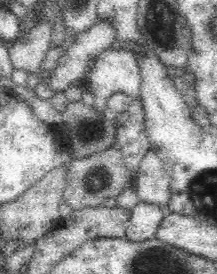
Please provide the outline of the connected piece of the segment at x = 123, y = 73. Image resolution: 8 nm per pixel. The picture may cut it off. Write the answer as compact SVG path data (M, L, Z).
M126 49L101 51L93 59L86 79L94 94L94 107L103 114L110 95L123 92L134 100L141 96L139 58Z

